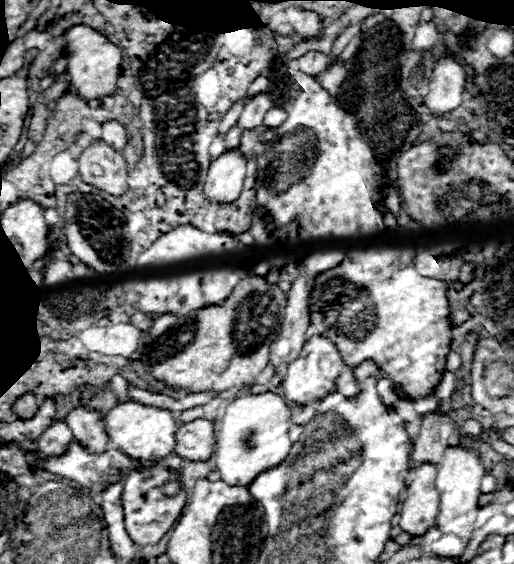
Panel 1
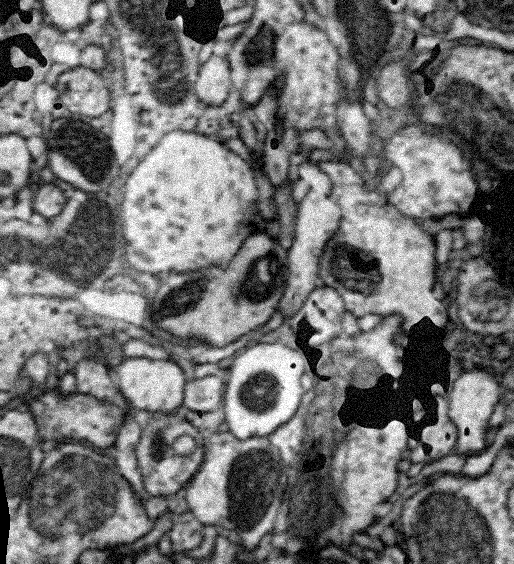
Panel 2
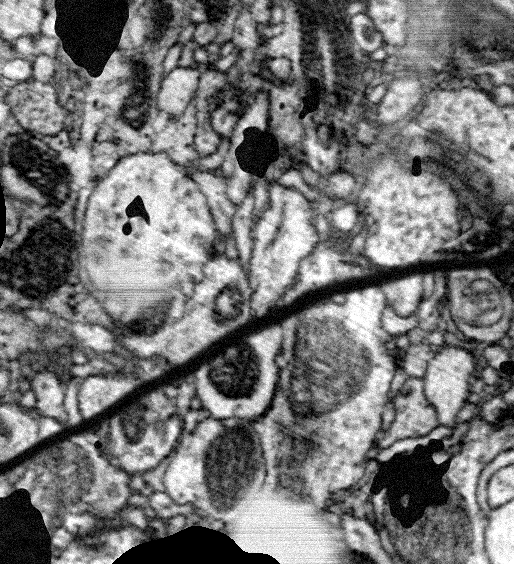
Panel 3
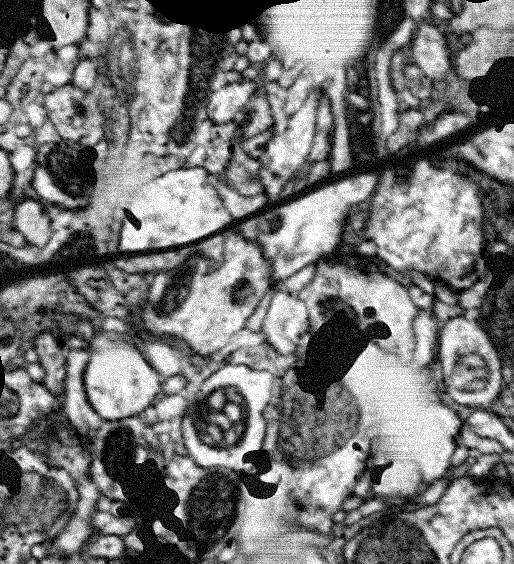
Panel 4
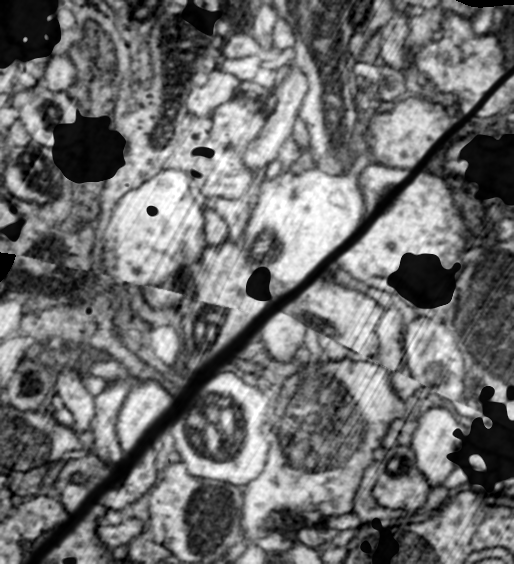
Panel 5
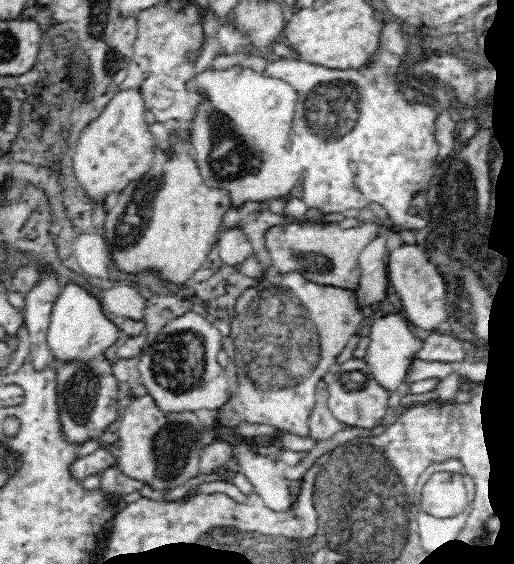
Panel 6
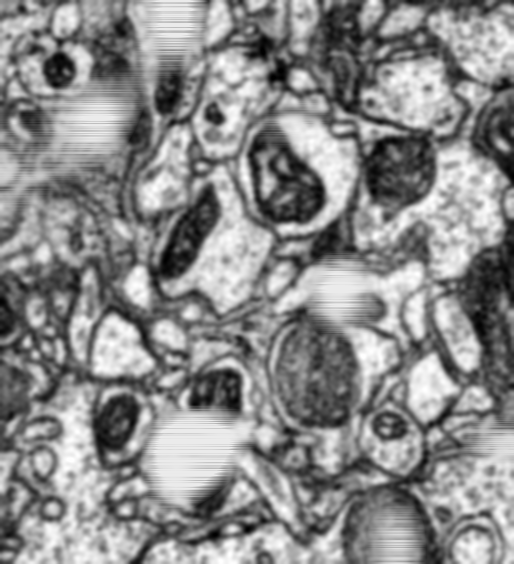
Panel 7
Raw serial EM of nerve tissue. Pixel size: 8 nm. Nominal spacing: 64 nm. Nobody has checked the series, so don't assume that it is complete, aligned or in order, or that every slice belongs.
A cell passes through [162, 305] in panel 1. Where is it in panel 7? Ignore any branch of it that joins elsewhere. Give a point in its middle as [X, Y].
[162, 186]

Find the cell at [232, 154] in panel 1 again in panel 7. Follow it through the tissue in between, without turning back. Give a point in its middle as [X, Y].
[218, 24]

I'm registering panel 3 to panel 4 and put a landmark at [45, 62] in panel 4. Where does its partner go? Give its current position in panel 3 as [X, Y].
[0, 54]

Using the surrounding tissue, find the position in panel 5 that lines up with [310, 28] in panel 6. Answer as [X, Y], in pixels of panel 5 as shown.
[378, 126]

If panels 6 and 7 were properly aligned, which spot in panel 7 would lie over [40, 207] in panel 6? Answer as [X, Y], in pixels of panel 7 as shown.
[85, 237]

